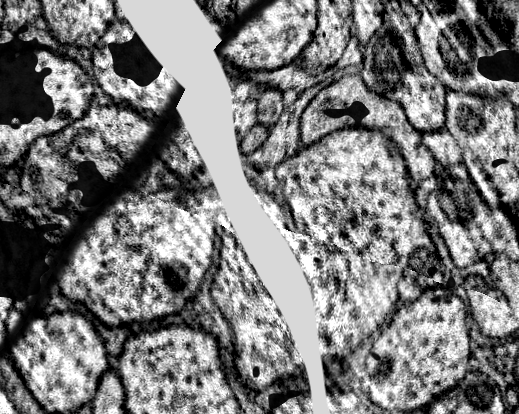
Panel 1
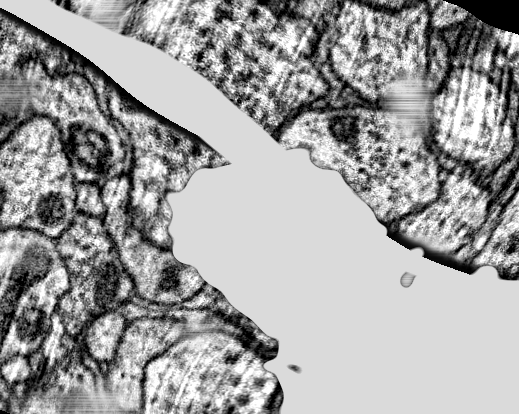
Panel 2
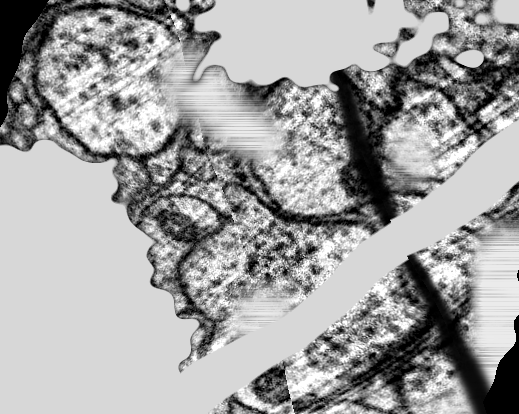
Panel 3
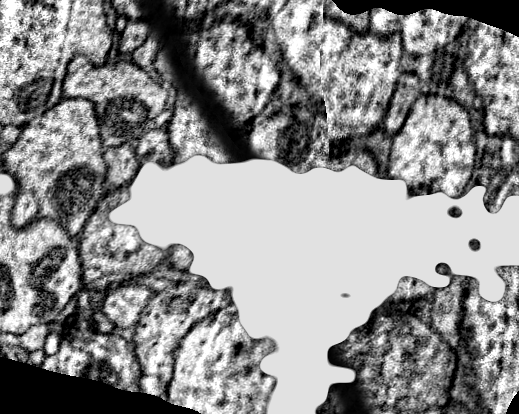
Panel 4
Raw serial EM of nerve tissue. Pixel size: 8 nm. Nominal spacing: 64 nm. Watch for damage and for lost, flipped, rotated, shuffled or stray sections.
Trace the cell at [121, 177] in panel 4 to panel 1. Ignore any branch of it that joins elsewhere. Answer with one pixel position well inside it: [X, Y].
[441, 145]

